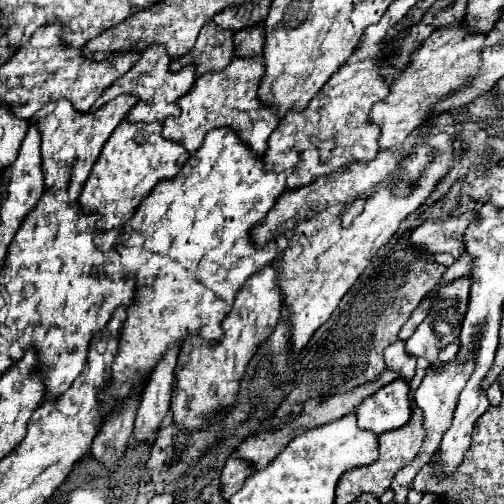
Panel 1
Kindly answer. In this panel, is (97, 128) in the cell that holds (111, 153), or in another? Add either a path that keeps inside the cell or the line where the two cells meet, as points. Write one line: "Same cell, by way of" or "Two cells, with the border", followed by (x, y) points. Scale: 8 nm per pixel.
Two cells, with the border (78, 201), (84, 184), (96, 160), (100, 157), (104, 144), (118, 127), (118, 124), (122, 120), (127, 119)

